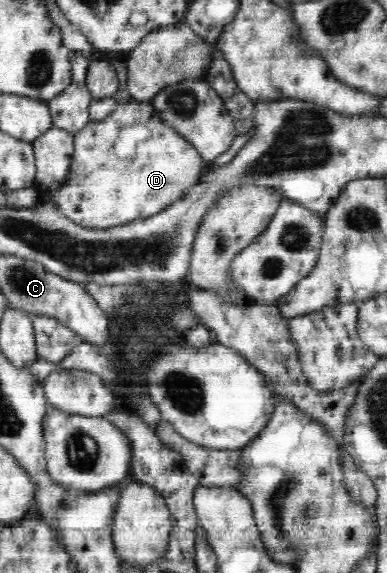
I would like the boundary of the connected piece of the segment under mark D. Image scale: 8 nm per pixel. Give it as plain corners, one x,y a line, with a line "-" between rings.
134,101
120,103
115,108
113,113
110,113
108,117
104,119
90,122
86,124
78,133
73,134
73,154
72,161
70,165
70,171
66,177
66,182
64,182
60,189
52,190
51,192
44,191
41,201
50,201
57,204
66,216
70,219
76,220
78,224
82,224
85,227
90,228
108,228
114,227
116,224
126,224
132,221
136,221
139,217
146,218
152,215
160,213
165,210
168,206
177,202
178,199
184,197
186,191
197,185
200,182
200,175
204,173
204,161
200,157
200,152
189,142
186,136
181,135
180,132
176,130
173,126
170,126
164,118
158,113
158,109
154,108
154,105
149,101

